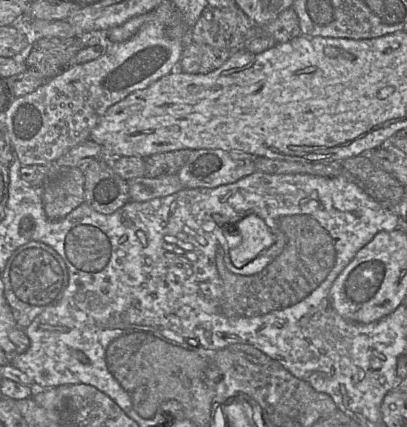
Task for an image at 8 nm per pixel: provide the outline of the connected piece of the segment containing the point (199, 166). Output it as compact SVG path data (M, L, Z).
M194 150L176 174L184 188L216 188L256 172L257 157L241 151Z

